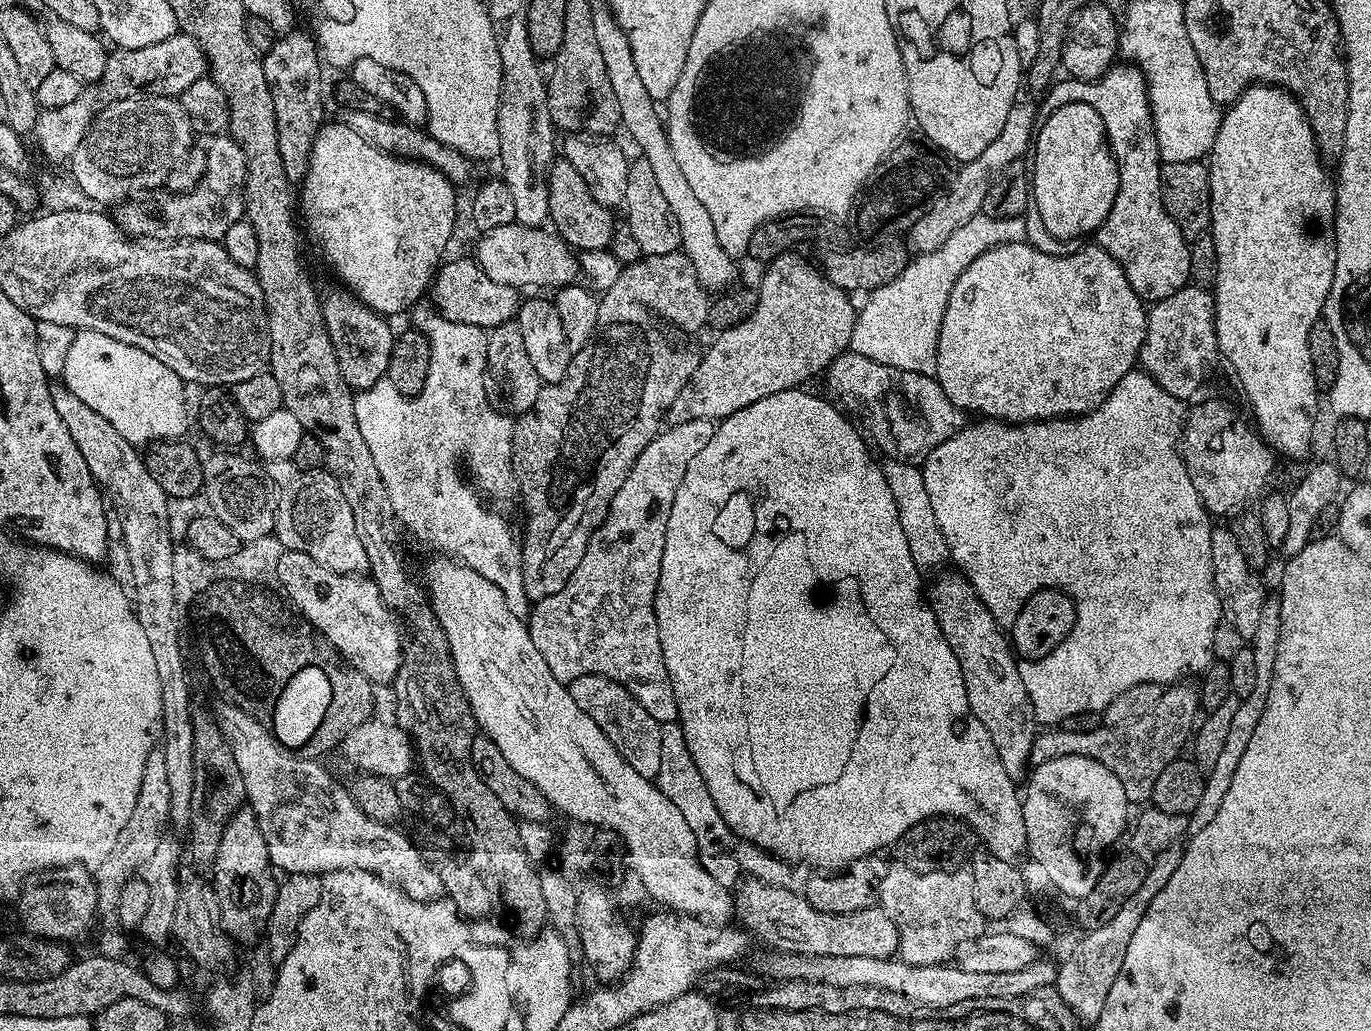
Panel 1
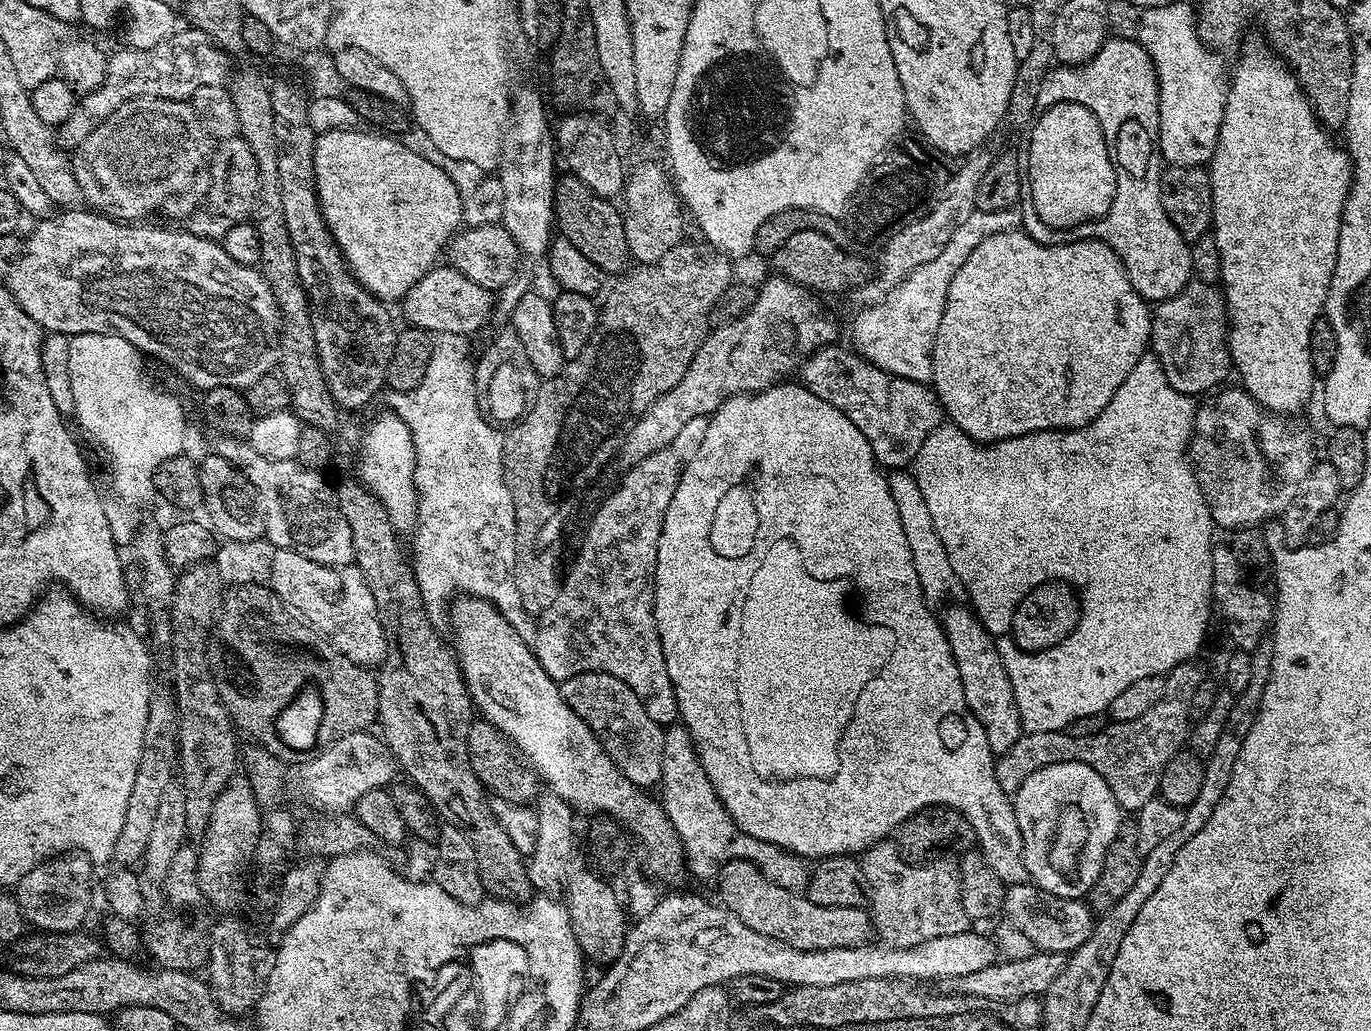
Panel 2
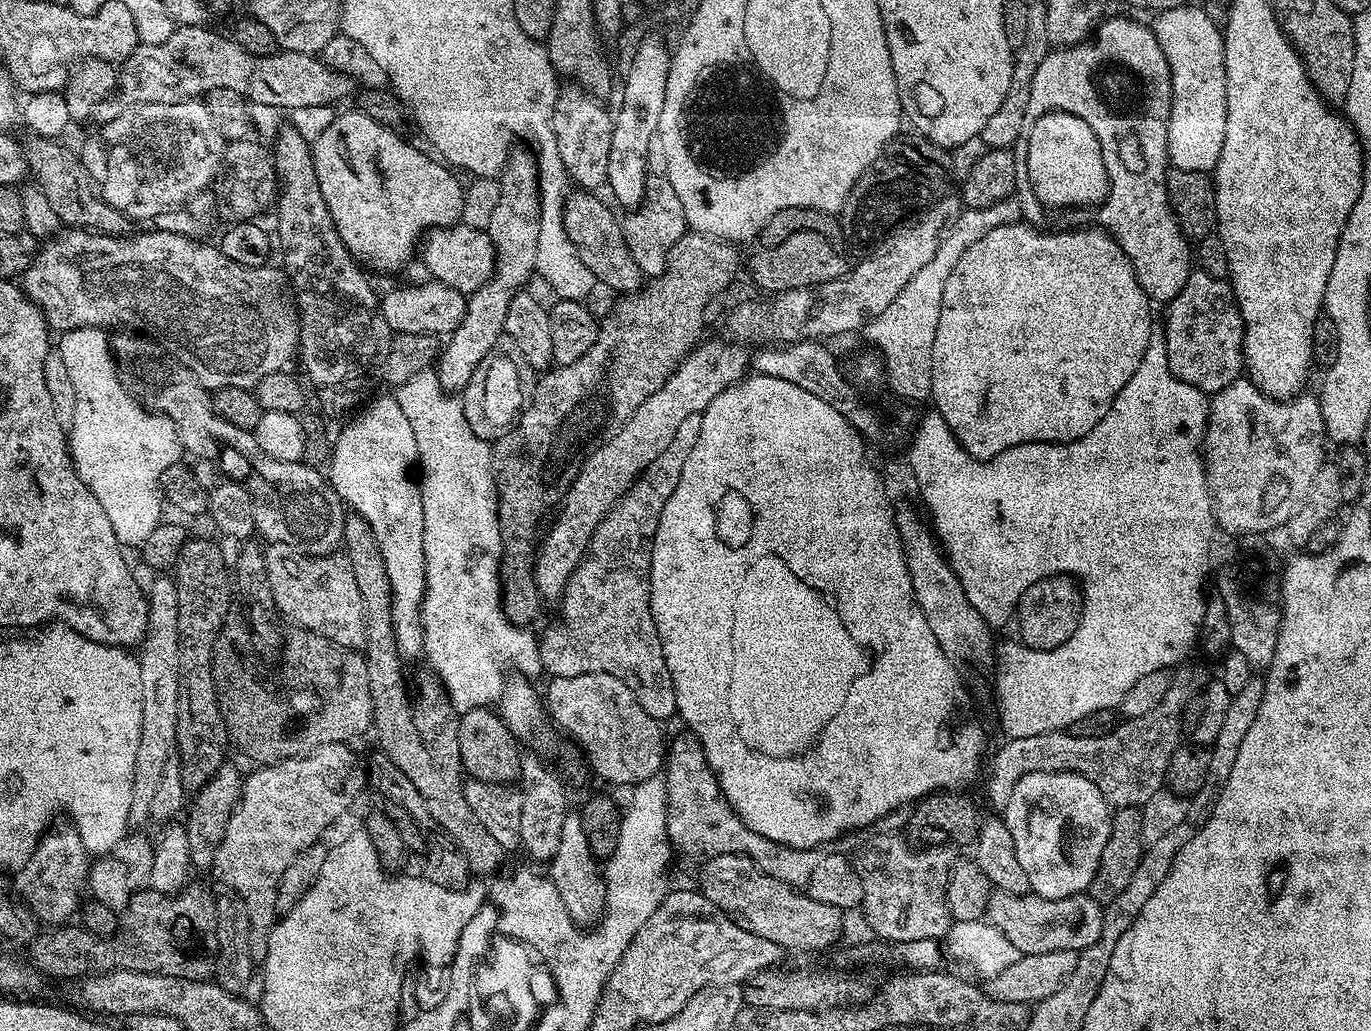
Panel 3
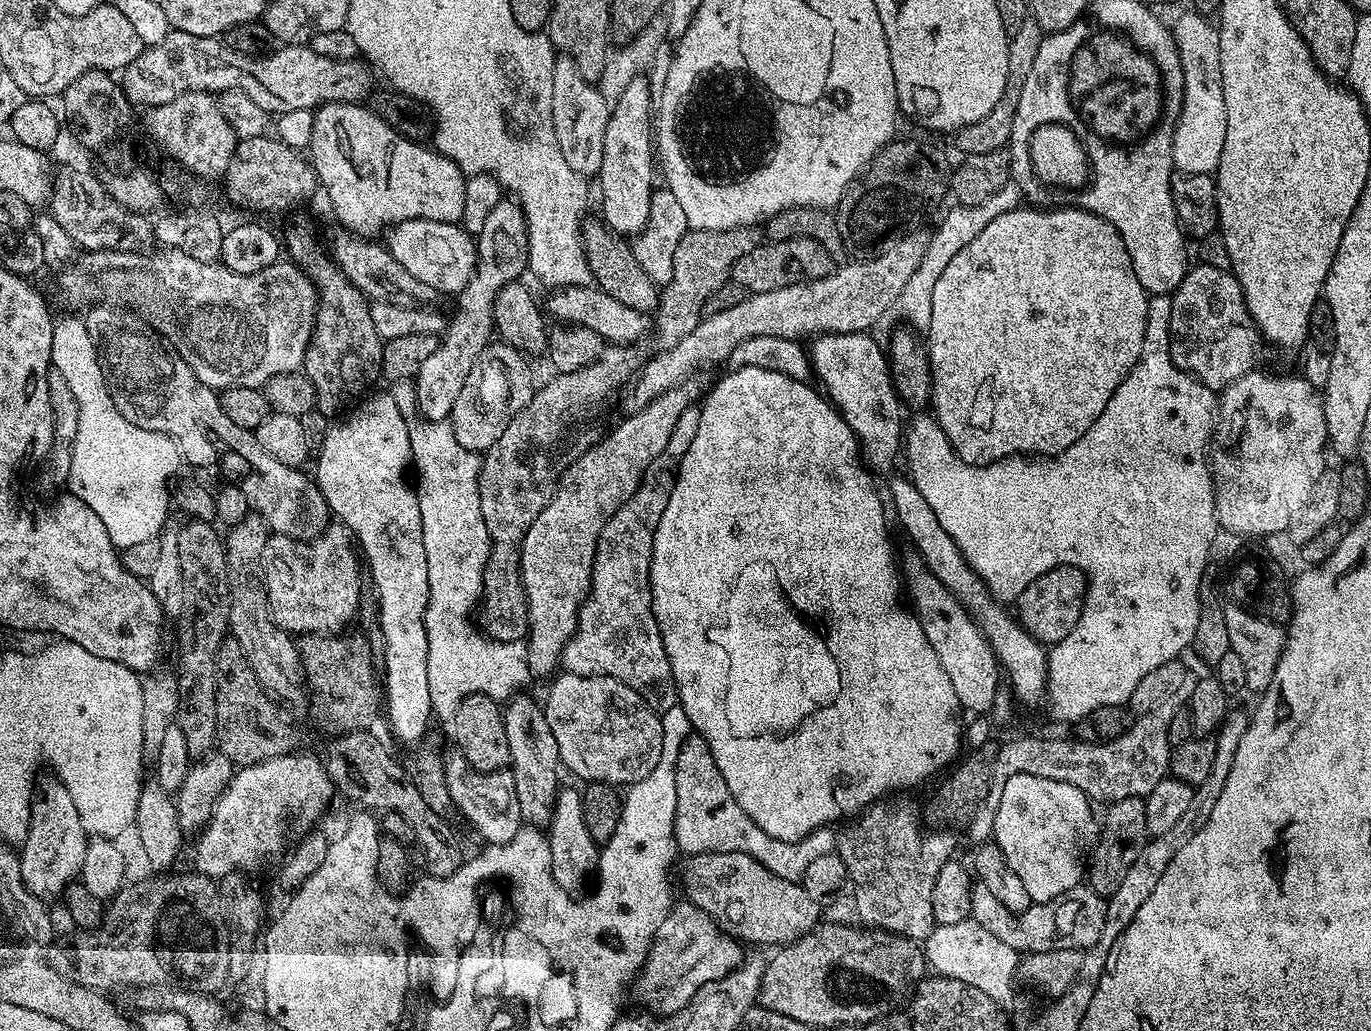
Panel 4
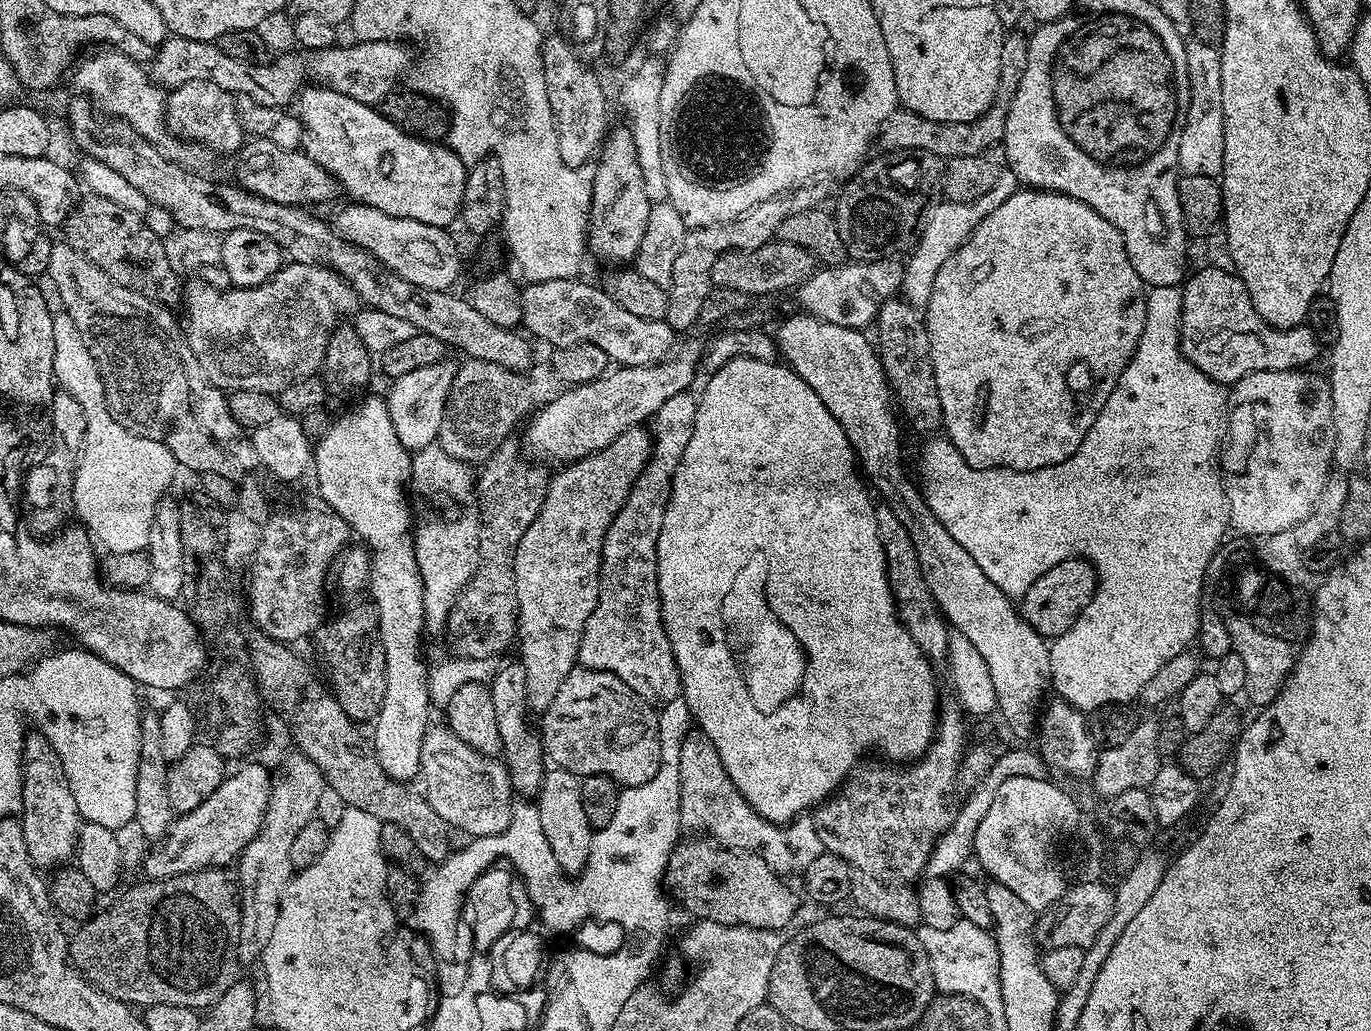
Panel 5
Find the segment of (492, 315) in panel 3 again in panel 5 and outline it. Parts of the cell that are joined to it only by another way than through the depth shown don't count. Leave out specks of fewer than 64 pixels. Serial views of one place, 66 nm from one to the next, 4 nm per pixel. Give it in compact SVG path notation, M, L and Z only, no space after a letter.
M445 358L436 364L410 370L410 374L402 374L391 381L392 389L386 395L386 403L396 436L404 448L419 450L437 443L448 395L456 377L457 365L450 360Z

